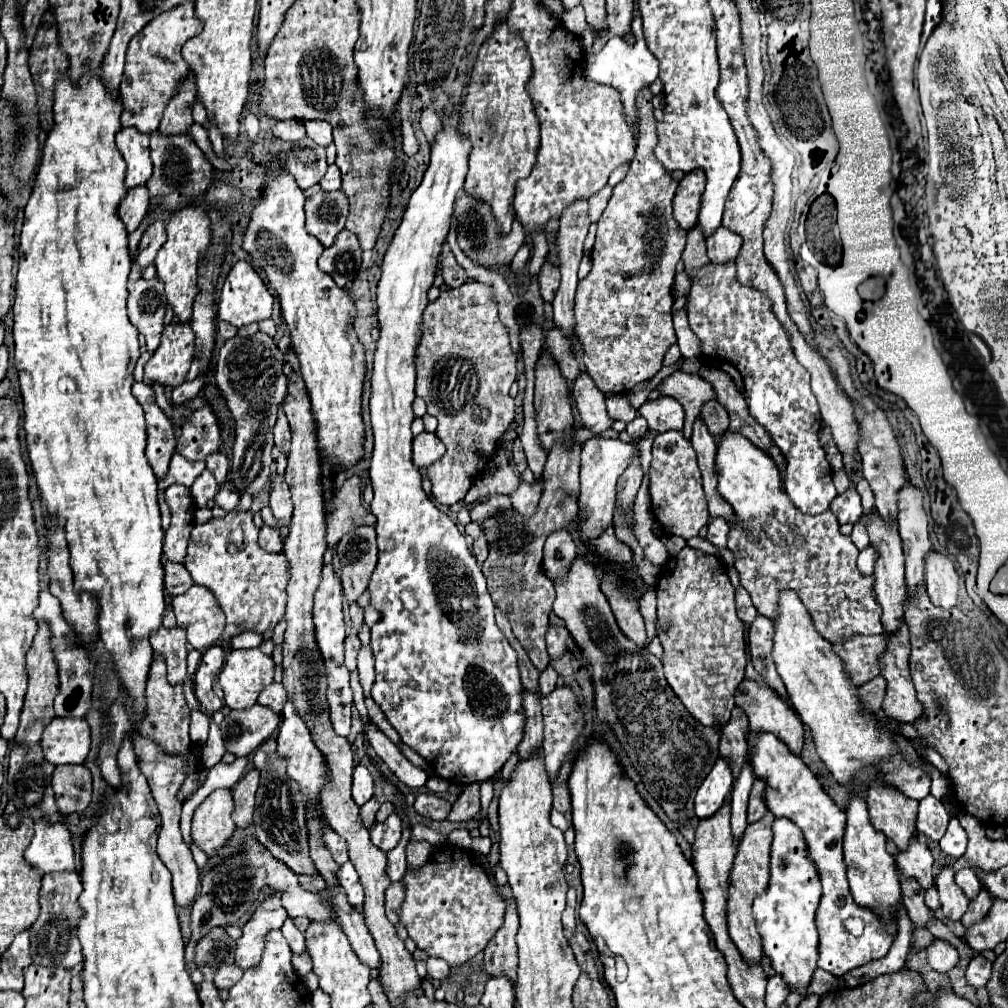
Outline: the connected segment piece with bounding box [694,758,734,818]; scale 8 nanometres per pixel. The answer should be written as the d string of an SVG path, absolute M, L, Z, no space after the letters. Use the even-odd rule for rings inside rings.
M718 758L714 768L710 770L710 774L706 776L706 780L702 782L702 786L696 792L696 816L698 818L706 818L712 816L722 802L728 798L730 788L732 788L732 772L730 772L730 764L726 764L726 758Z

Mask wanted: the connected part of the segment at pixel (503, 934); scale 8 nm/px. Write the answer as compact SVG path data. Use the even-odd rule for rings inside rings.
M498 884L496 890L506 902L506 914L502 928L492 936L490 944L484 950L484 970L490 976L504 974L510 976L516 982L516 966L518 966L518 956L516 956L516 942L514 936L518 932L518 914L516 914L516 902L510 892L510 884Z

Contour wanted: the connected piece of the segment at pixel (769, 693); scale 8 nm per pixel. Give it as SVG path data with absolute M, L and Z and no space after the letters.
M744 680L738 690L736 690L736 704L746 712L748 720L750 720L750 730L754 732L772 732L776 738L780 738L792 754L802 752L802 744L804 744L804 724L798 720L796 712L790 710L776 694L770 686L766 684L756 684L752 680Z

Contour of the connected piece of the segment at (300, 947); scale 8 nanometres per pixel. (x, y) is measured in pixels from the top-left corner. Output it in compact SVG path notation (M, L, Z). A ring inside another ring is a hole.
M288 918L288 920L286 920L286 924L282 926L282 934L284 934L284 938L288 940L288 944L290 944L290 948L292 948L292 952L294 952L294 954L300 954L300 952L304 952L304 950L306 950L304 934L296 928L296 924L294 924L294 920L292 920L292 918Z

